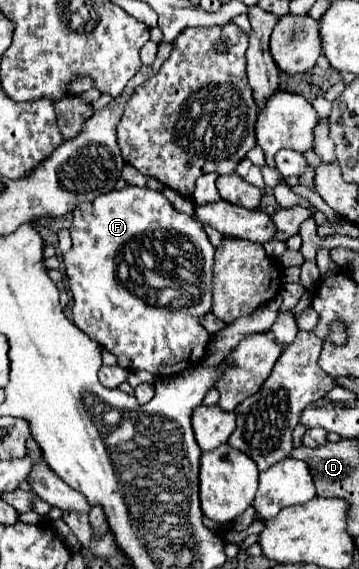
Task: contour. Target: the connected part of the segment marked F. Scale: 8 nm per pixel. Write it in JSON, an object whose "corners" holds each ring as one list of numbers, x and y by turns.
{"corners":[[125,187,121,191,109,191,101,197,97,197,95,201,85,201,81,205,75,207,73,211,73,223,71,223,71,249,63,253,63,263,65,263,65,273,69,275,69,289,73,293,73,323,91,339,95,339,101,347,105,347,107,351,111,351,117,359,119,365,127,371,149,371,153,375,177,375,185,369,191,369,193,365,199,365,201,359,205,357,205,349,207,349,207,341,209,341,209,333,199,325,199,319,211,311,211,279,213,279,213,255,215,255,215,247,209,243,205,229,201,227,201,223,197,223,197,219,193,219,187,213,177,211,161,191,153,191,153,189,143,189,143,187]]}

